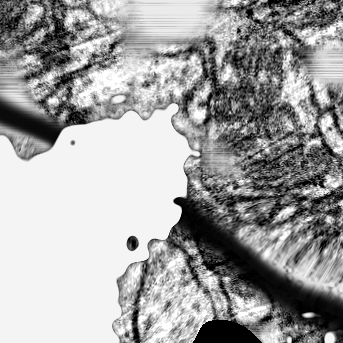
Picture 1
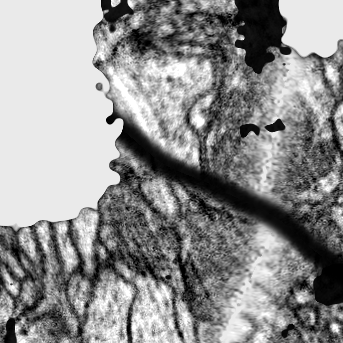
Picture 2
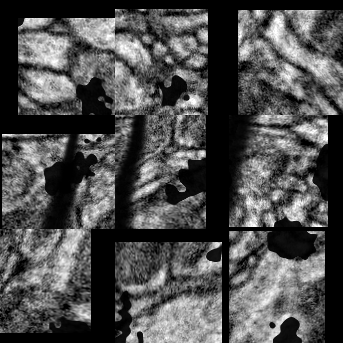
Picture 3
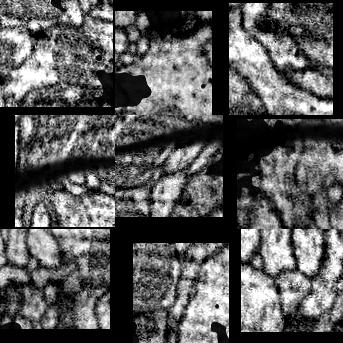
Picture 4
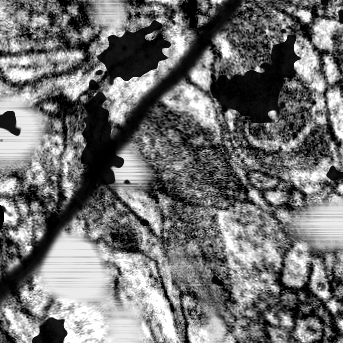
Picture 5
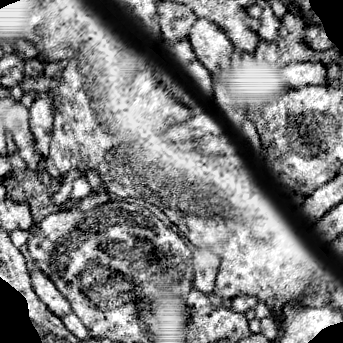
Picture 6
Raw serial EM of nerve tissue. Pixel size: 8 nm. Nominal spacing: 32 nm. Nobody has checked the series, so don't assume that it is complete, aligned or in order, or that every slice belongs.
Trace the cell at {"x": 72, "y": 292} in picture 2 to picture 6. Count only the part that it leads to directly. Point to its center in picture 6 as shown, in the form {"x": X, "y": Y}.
{"x": 175, "y": 22}

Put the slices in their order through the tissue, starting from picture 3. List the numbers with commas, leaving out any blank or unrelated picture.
3, 4, 6, 5, 1, 2

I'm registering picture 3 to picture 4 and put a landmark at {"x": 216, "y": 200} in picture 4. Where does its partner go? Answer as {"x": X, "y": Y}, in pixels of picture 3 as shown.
{"x": 194, "y": 208}

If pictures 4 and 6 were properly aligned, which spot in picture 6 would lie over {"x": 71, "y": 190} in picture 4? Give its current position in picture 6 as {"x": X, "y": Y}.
{"x": 71, "y": 173}

